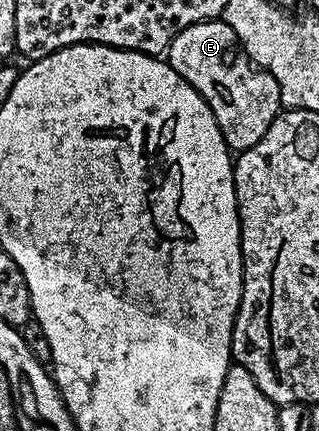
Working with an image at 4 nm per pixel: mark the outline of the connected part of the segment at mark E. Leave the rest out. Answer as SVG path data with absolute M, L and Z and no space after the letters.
M223 19L200 21L179 31L179 35L175 35L169 44L167 60L179 76L199 91L207 107L211 107L230 150L255 147L255 143L263 139L267 127L271 127L278 113L282 112L279 83L250 61L237 42L235 31L231 31Z

